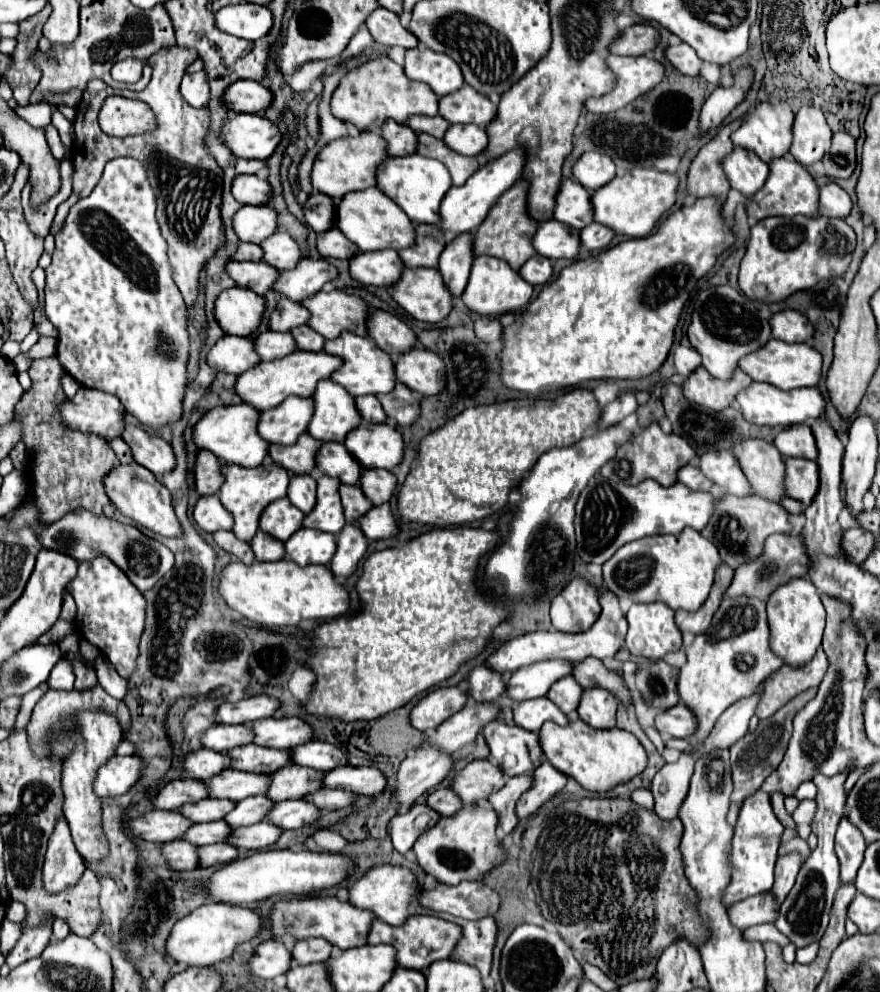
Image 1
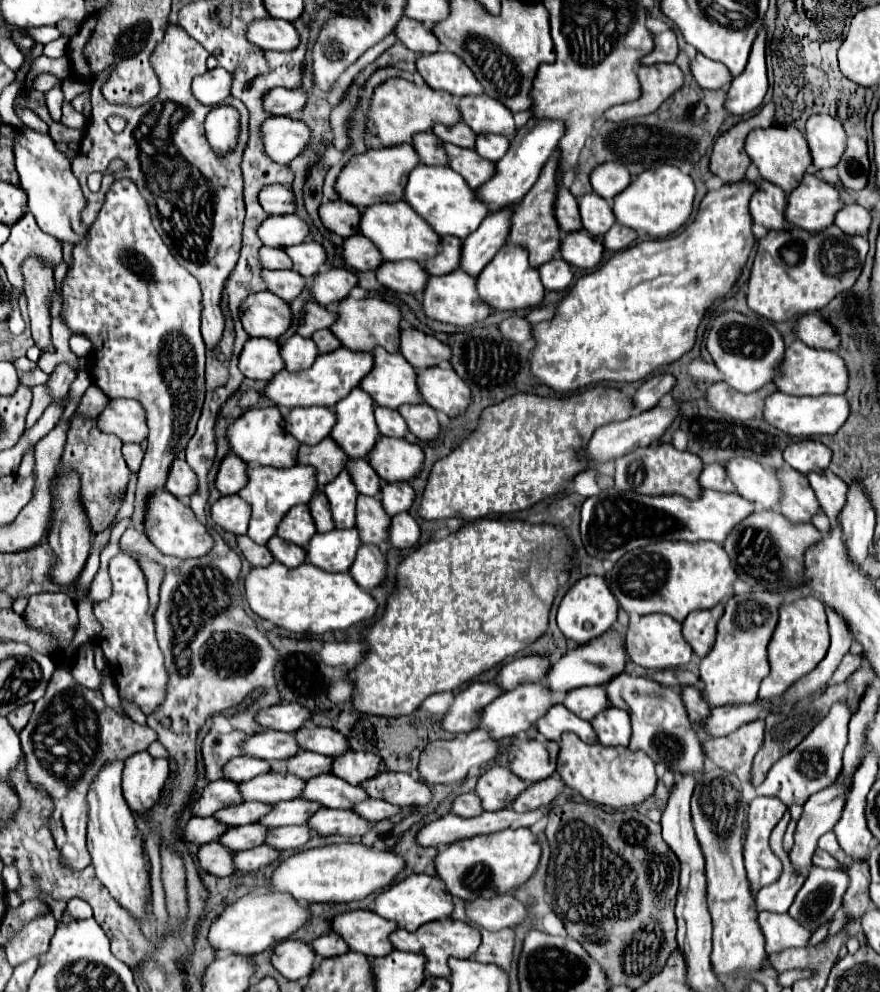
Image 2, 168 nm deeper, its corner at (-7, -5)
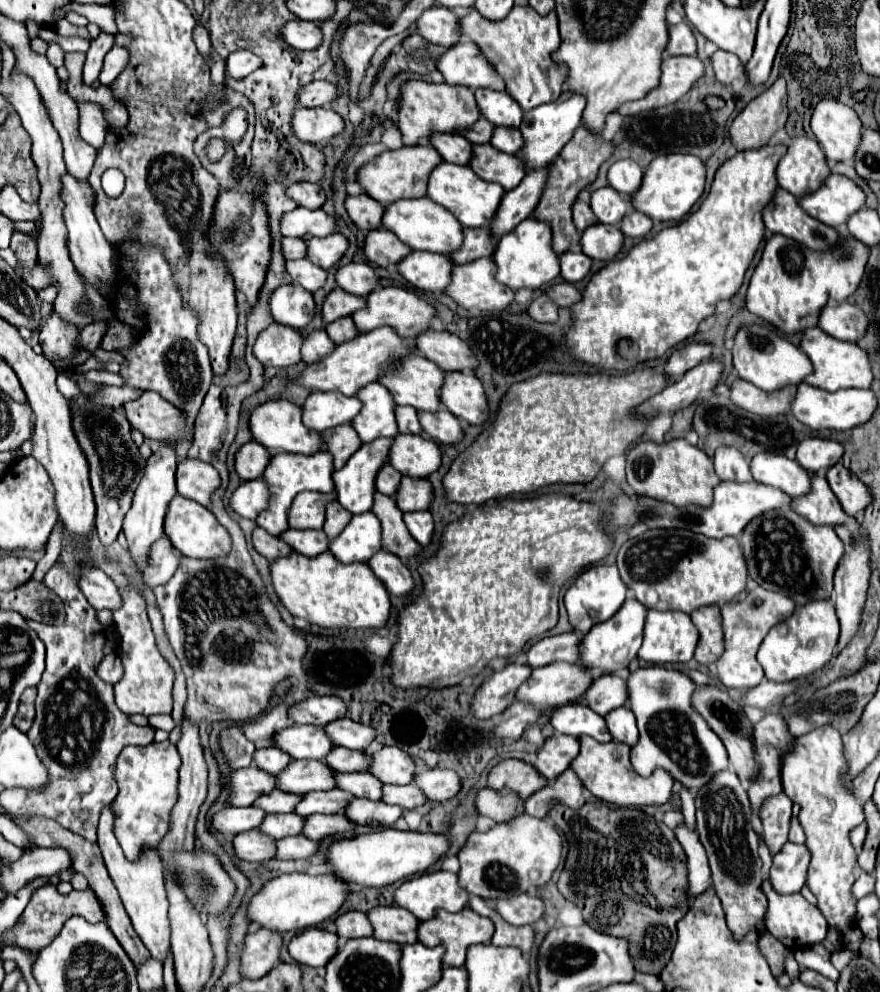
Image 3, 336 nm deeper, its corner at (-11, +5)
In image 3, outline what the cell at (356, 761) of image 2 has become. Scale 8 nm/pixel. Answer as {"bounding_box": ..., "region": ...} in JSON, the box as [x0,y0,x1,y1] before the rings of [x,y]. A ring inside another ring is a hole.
{"bounding_box":[371,747,417,785],"region":[[[383,747],[379,753],[373,753],[371,773],[383,783],[407,785],[413,781],[417,767],[415,761],[409,759],[409,753],[399,747]]]}

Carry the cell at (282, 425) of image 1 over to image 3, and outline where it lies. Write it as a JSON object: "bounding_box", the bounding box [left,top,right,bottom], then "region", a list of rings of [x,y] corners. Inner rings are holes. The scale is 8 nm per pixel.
{"bounding_box":[303,393,361,431],"region":[[[311,393],[303,405],[303,423],[309,429],[325,431],[343,423],[351,423],[359,411],[361,411],[361,401],[357,397],[345,397],[341,393]]]}

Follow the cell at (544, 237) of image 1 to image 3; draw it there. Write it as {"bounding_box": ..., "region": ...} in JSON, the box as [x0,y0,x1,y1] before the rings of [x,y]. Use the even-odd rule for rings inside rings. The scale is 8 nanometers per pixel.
{"bounding_box":[581,225,625,261],"region":[[[591,225],[583,231],[581,245],[583,253],[591,259],[611,261],[623,247],[625,235],[621,233],[619,225]]]}

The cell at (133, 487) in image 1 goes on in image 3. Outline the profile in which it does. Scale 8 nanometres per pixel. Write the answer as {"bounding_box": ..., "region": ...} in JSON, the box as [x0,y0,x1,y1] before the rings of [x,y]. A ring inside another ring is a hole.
{"bounding_box":[165,495,231,559],"region":[[[177,495],[167,509],[165,535],[171,539],[173,547],[181,555],[193,557],[193,559],[219,559],[231,551],[231,537],[229,537],[227,529],[215,519],[215,515],[207,507],[203,507],[195,501],[189,501],[181,495]]]}

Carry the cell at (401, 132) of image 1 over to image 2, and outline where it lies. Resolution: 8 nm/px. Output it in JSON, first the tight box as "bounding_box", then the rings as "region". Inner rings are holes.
{"bounding_box":[413,131,447,165],"region":[[[431,131],[413,135],[413,149],[417,151],[421,163],[425,163],[425,165],[447,165],[447,155],[443,151],[443,143]]]}

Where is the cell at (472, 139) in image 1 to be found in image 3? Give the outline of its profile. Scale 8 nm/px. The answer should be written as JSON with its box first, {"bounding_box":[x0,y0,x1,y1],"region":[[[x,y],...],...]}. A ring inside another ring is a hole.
{"bounding_box":[491,127,521,153],"region":[[[497,127],[491,137],[491,145],[503,153],[517,153],[517,149],[521,149],[521,131],[513,127]]]}

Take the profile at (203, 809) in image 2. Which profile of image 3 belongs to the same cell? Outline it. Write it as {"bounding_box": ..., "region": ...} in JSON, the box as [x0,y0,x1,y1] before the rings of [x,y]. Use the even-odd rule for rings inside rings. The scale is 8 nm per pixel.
{"bounding_box":[229,767,277,807],"region":[[[247,767],[233,771],[229,779],[231,787],[231,805],[235,807],[249,807],[259,795],[271,793],[277,787],[277,779],[271,773],[265,773],[263,769],[257,767]]]}

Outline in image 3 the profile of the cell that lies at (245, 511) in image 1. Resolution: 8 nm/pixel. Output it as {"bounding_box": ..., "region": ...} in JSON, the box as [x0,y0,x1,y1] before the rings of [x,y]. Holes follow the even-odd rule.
{"bounding_box":[257,451,335,535],"region":[[[319,451],[319,453],[313,453],[313,455],[291,455],[291,453],[279,453],[279,455],[273,455],[267,469],[265,469],[265,475],[263,479],[269,483],[269,487],[273,489],[271,491],[271,501],[269,501],[269,507],[257,517],[257,525],[263,527],[265,531],[269,531],[271,535],[281,535],[283,529],[289,529],[289,523],[287,523],[287,509],[289,505],[293,503],[295,495],[301,493],[301,491],[319,491],[319,493],[331,493],[335,489],[333,485],[333,459],[325,453],[325,451]]]}

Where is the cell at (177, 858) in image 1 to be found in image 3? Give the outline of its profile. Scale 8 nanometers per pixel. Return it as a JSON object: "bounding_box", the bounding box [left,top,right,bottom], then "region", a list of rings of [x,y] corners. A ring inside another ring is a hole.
{"bounding_box":[233,831,275,861],"region":[[[245,831],[233,839],[235,855],[245,861],[269,861],[275,859],[275,839],[265,837],[261,831]]]}

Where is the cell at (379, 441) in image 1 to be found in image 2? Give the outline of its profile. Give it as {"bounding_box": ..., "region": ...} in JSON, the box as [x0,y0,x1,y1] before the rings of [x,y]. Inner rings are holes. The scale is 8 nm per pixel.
{"bounding_box":[367,437,423,481],"region":[[[379,437],[369,451],[367,461],[383,481],[411,481],[423,467],[419,445],[399,437]]]}

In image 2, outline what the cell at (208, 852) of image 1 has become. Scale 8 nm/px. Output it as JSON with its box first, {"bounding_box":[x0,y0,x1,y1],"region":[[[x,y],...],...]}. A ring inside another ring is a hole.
{"bounding_box":[233,845,279,871],"region":[[[259,845],[255,849],[237,851],[233,855],[233,865],[235,865],[237,871],[257,871],[277,857],[279,857],[279,853],[275,849],[271,849],[267,845]]]}

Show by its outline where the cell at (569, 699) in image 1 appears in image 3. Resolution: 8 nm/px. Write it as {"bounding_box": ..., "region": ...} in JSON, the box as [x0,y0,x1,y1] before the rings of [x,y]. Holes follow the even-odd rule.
{"bounding_box":[585,673,627,715],"region":[[[613,673],[595,679],[585,693],[587,705],[599,715],[607,715],[613,709],[623,707],[627,697],[627,681]]]}

